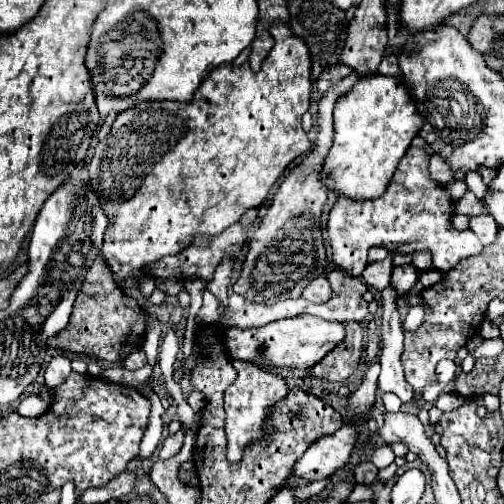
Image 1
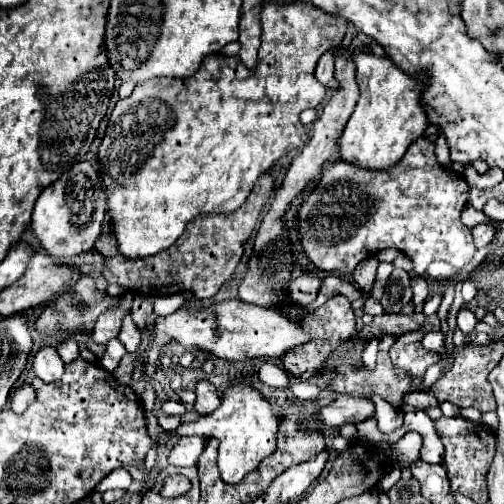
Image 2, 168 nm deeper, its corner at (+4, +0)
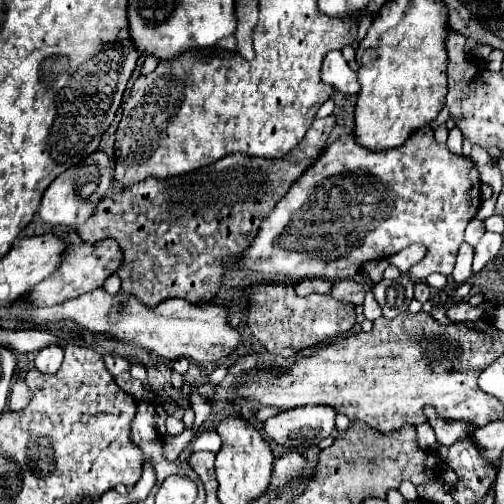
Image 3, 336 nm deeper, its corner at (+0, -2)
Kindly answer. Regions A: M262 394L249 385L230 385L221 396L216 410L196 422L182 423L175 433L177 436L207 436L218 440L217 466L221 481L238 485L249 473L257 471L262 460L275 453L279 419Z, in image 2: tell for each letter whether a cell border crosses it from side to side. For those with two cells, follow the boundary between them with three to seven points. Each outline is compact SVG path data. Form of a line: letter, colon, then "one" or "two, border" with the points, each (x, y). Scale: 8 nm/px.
A: one

